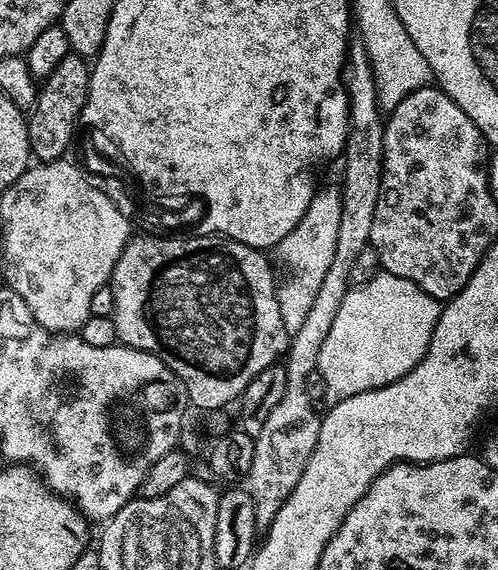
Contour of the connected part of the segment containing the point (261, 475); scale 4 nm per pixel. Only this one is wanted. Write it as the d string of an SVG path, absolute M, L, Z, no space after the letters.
M360 40L348 43L348 57L344 59L344 91L348 93L348 143L344 145L342 155L344 186L339 187L342 216L338 220L338 244L334 244L334 260L330 260L330 269L318 288L318 296L314 296L314 304L310 304L310 312L306 312L306 320L302 320L302 328L291 335L286 361L283 363L288 373L286 392L282 400L278 400L274 412L266 416L266 424L262 424L262 432L258 432L255 438L254 464L250 464L250 472L246 475L246 489L254 500L254 520L260 532L268 531L270 524L274 524L274 516L278 516L282 504L286 504L298 480L302 480L310 452L314 452L314 444L318 444L321 415L316 414L317 407L307 394L306 376L317 369L323 341L350 289L350 264L354 264L356 257L369 249L370 228L374 228L374 208L378 204L380 177L384 167L385 119L378 104L372 65Z

